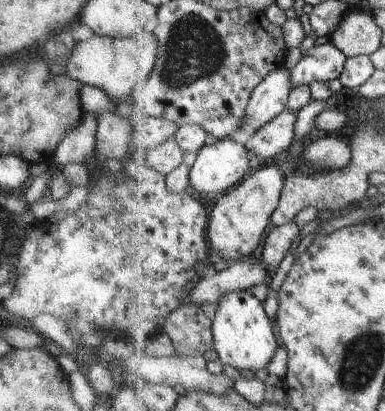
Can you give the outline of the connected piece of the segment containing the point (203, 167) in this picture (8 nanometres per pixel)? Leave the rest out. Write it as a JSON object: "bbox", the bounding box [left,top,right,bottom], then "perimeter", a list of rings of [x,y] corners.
{"bbox":[191,137,252,198],"perimeter":[[[232,137],[219,139],[211,145],[206,145],[191,168],[191,184],[205,197],[214,195],[219,198],[249,176],[248,172],[252,168],[250,154],[251,150],[247,147],[247,144],[242,144],[242,142],[238,142]]]}

